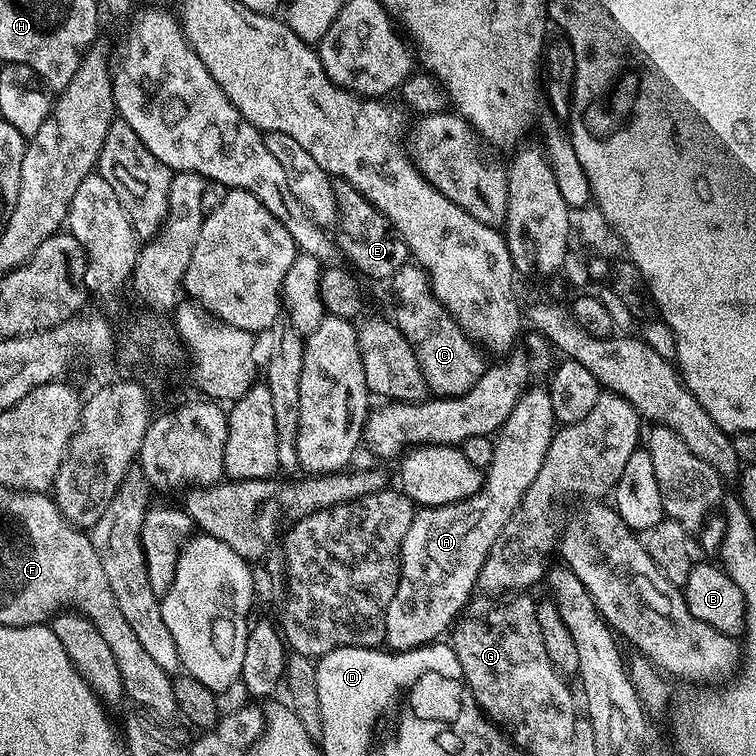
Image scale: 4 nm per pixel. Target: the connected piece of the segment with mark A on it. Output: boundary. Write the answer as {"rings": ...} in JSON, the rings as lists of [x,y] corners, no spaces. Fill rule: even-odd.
{"rings":[[[529,389],[514,406],[510,418],[501,426],[494,436],[494,462],[484,472],[484,482],[480,489],[470,498],[459,500],[453,504],[443,504],[437,508],[421,507],[413,511],[410,530],[406,530],[406,538],[400,551],[400,581],[394,598],[390,598],[390,606],[386,610],[387,647],[397,652],[408,652],[412,648],[421,648],[424,644],[439,641],[440,636],[451,629],[454,621],[465,611],[464,603],[468,600],[472,588],[477,587],[482,570],[482,562],[490,554],[490,546],[502,534],[502,526],[510,522],[510,514],[522,502],[522,494],[530,490],[530,482],[534,482],[538,470],[542,470],[542,458],[546,458],[546,450],[552,441],[554,421],[552,419],[552,403],[547,390]]]}

